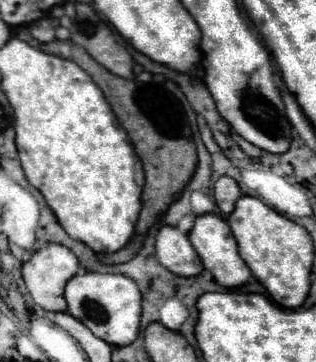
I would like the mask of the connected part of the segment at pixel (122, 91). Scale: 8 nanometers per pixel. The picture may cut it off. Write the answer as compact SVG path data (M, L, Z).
M16 28L16 36L24 42L28 42L30 46L34 48L40 48L48 54L54 54L54 56L62 56L62 52L68 52L66 58L76 62L84 72L88 72L88 76L100 86L100 90L104 92L108 104L112 106L116 118L120 120L120 124L124 126L124 130L128 132L132 144L134 144L134 150L144 166L144 176L146 176L146 184L144 184L144 190L142 190L142 210L140 210L140 218L138 218L138 224L136 224L136 236L130 238L130 242L112 252L112 254L98 254L98 260L104 262L104 264L120 264L120 262L128 262L130 258L134 258L134 254L140 250L140 244L142 244L142 234L148 232L148 228L156 222L156 216L158 214L164 214L166 208L170 206L172 198L178 198L184 190L184 186L188 184L194 168L196 168L196 146L192 140L186 140L186 138L168 138L168 136L162 136L146 118L142 118L144 114L138 110L136 102L134 102L134 90L136 90L136 82L134 80L124 80L124 78L118 78L116 74L108 72L104 66L96 64L96 60L92 60L92 56L88 56L88 52L84 52L84 48L80 48L78 44L66 40L54 40L54 42L48 42L48 44L40 44L36 38L32 38L32 34L26 30L26 28Z

